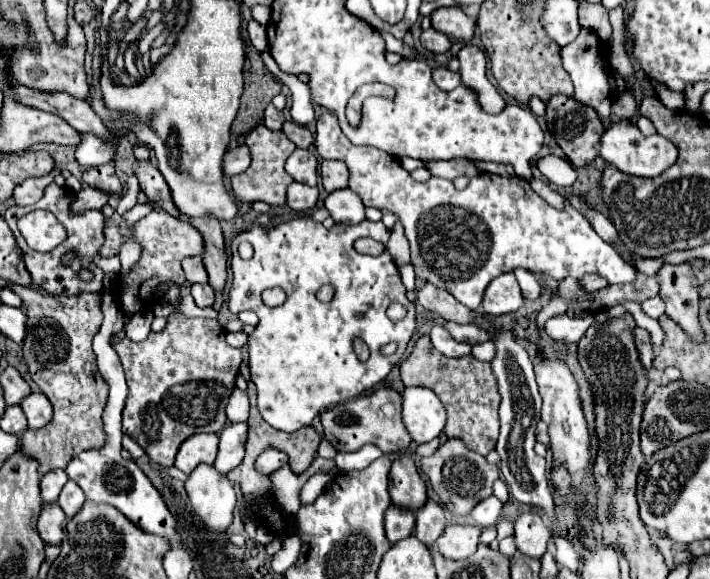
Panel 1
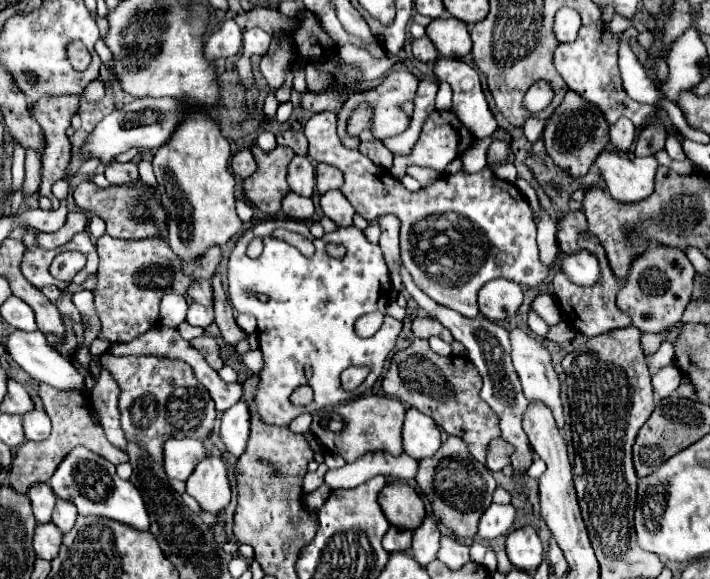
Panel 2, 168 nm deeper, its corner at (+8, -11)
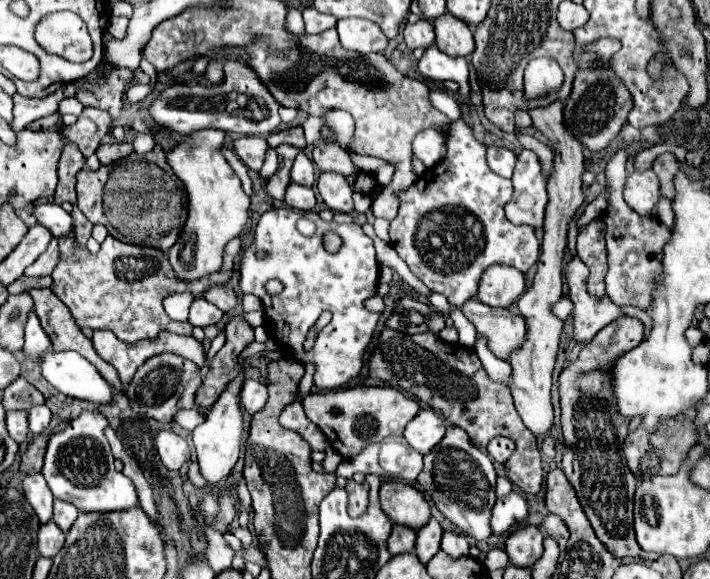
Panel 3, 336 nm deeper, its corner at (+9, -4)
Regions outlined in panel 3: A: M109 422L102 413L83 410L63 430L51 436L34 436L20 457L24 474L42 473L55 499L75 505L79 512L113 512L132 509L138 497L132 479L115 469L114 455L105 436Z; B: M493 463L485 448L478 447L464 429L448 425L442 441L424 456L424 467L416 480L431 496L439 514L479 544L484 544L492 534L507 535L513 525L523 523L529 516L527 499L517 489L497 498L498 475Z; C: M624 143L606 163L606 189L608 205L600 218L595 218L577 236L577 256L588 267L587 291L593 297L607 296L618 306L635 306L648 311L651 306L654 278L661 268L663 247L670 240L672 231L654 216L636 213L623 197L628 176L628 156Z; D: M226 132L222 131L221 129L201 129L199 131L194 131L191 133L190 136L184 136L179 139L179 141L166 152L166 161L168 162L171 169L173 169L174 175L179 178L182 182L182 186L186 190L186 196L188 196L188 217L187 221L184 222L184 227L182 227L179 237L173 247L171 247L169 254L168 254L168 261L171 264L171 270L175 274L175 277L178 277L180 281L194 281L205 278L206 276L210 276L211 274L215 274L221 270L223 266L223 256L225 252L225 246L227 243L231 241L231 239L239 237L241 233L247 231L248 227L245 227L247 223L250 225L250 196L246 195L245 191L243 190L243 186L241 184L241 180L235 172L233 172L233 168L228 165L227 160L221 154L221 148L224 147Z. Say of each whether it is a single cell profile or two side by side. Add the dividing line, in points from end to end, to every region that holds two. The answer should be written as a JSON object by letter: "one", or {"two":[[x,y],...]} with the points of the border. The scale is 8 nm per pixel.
{"A":{"two":[[50,436],[44,448],[41,471]]},"B":{"two":[[497,498],[491,509],[489,520],[492,533]]},"C":{"two":[[601,217],[605,226],[603,233],[607,267],[603,280],[606,295]]},"D":"one"}

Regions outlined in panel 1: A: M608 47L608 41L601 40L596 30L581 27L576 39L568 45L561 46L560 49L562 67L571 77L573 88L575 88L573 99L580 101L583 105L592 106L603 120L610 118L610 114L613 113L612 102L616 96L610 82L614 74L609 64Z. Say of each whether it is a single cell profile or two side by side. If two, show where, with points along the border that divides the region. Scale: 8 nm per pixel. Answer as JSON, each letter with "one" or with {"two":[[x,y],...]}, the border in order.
{"A":"one"}

